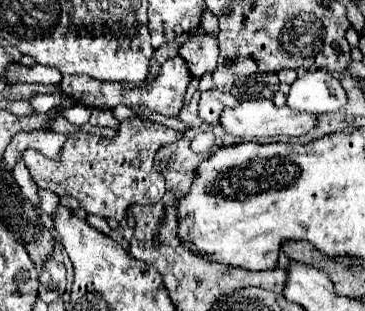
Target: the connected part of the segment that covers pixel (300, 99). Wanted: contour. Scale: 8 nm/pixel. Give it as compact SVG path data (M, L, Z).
M313 71L299 77L287 95L287 105L301 113L331 113L339 111L347 101L341 83L327 71Z

